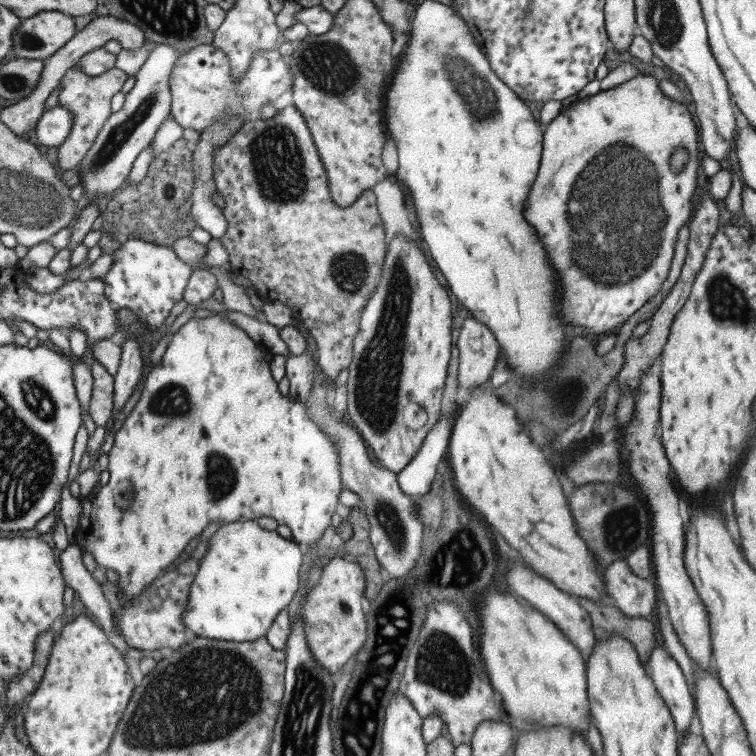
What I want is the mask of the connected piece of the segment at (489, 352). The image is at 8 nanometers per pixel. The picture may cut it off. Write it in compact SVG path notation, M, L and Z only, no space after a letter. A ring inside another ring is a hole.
M469 317L462 323L457 346L460 352L459 389L466 392L492 376L499 359L499 344L488 326Z

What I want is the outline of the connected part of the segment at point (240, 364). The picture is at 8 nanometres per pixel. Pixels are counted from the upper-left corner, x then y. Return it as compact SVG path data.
M212 314L202 319L190 319L180 327L172 337L162 360L156 365L142 382L133 402L130 404L128 417L116 433L114 443L109 451L110 478L106 485L102 485L96 494L82 498L82 512L79 518L79 532L75 544L85 543L88 552L97 560L97 566L102 570L114 570L120 576L119 584L122 588L120 606L134 602L143 590L156 582L164 572L173 568L174 560L184 552L188 542L196 538L210 522L223 521L256 521L259 516L270 516L279 524L286 524L292 532L292 540L306 547L313 544L331 524L331 518L336 512L340 491L344 488L341 483L339 454L335 440L325 434L323 430L309 416L304 408L290 408L292 402L289 397L282 396L279 384L272 377L270 362L275 354L264 344L257 343L238 325L223 318L220 314Z

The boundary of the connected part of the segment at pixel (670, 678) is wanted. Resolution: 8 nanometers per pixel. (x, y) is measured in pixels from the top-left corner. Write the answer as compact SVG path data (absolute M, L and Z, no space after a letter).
M658 645L650 653L645 670L652 678L658 694L668 705L676 731L684 738L694 718L695 697L674 659L665 649L665 645Z

